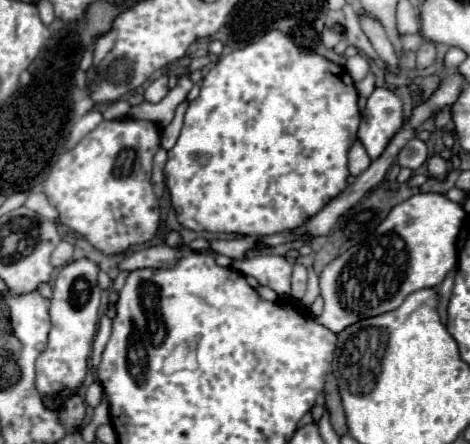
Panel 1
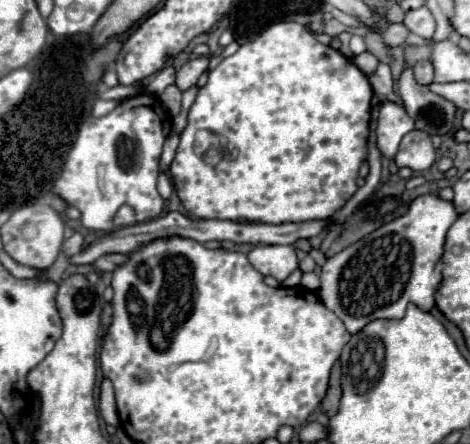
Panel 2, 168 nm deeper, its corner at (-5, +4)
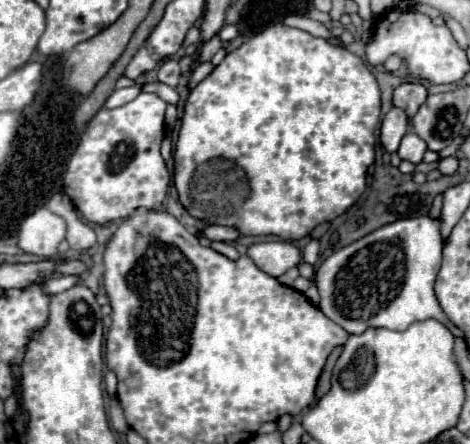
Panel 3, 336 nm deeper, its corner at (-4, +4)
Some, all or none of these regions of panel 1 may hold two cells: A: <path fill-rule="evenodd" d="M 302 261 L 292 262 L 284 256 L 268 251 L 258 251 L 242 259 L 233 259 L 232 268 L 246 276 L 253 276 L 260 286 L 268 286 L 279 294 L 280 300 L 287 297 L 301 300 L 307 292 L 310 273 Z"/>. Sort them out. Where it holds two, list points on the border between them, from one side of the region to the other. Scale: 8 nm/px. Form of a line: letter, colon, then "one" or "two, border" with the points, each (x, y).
A: two, border (293, 262), (290, 274), (290, 296)

